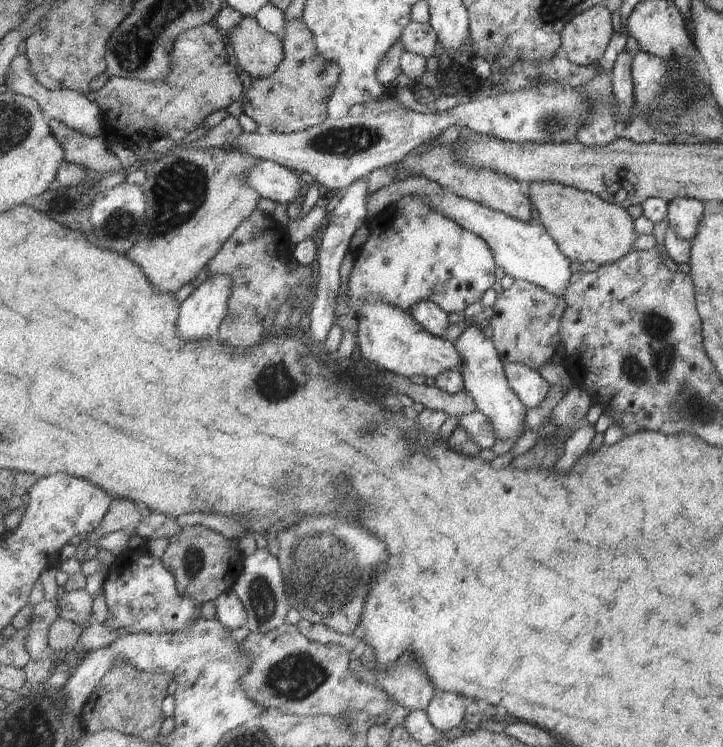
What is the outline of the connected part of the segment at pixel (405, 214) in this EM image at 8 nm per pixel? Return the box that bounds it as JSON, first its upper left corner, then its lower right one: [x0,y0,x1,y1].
[348,195,498,318]

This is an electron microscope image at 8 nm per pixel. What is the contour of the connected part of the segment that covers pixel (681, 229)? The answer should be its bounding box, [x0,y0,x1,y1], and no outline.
[668,197,703,242]

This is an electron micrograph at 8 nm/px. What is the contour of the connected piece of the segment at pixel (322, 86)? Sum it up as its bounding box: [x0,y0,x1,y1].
[242,19,342,133]

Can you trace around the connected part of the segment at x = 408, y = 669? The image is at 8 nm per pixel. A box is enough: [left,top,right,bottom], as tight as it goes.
[372,653,437,712]

